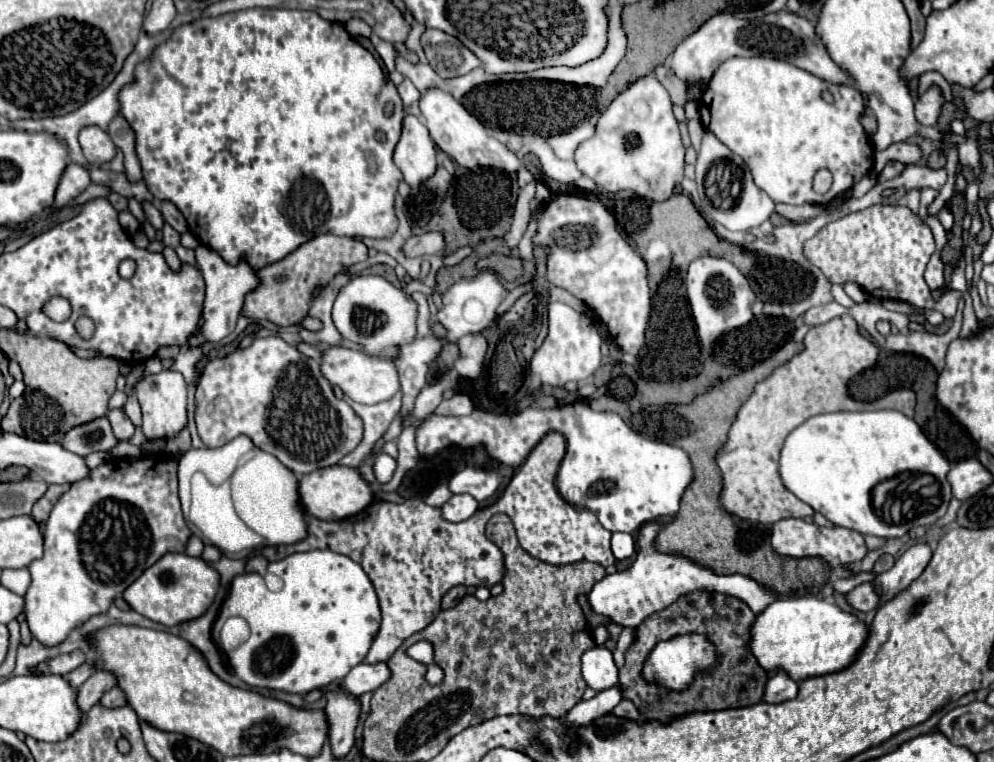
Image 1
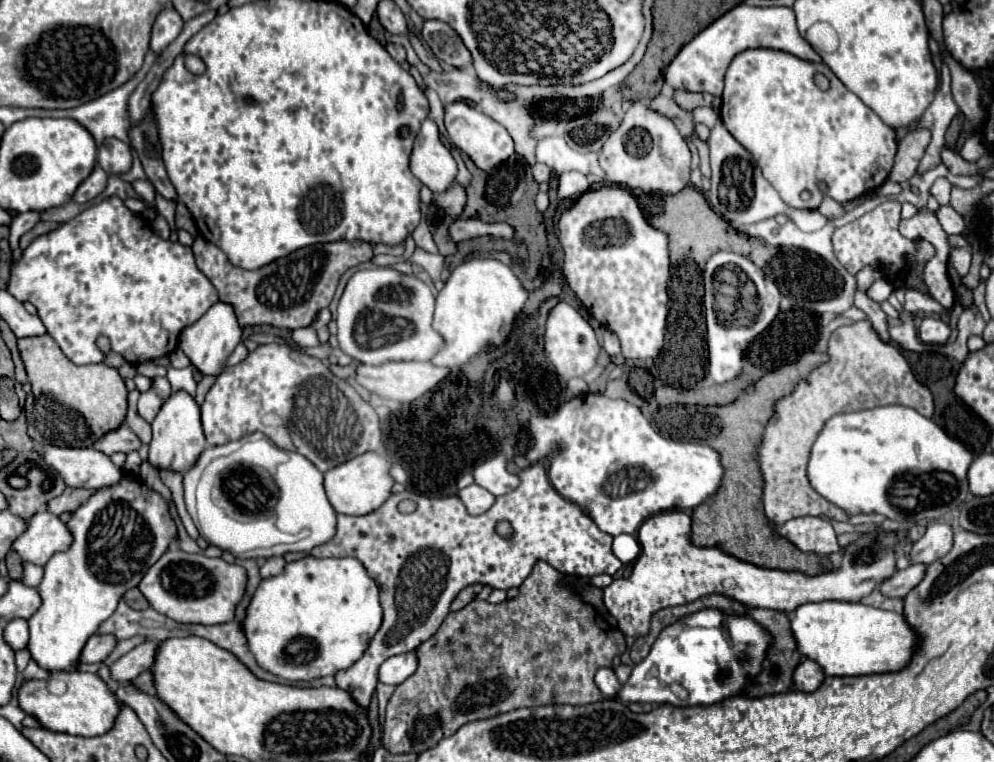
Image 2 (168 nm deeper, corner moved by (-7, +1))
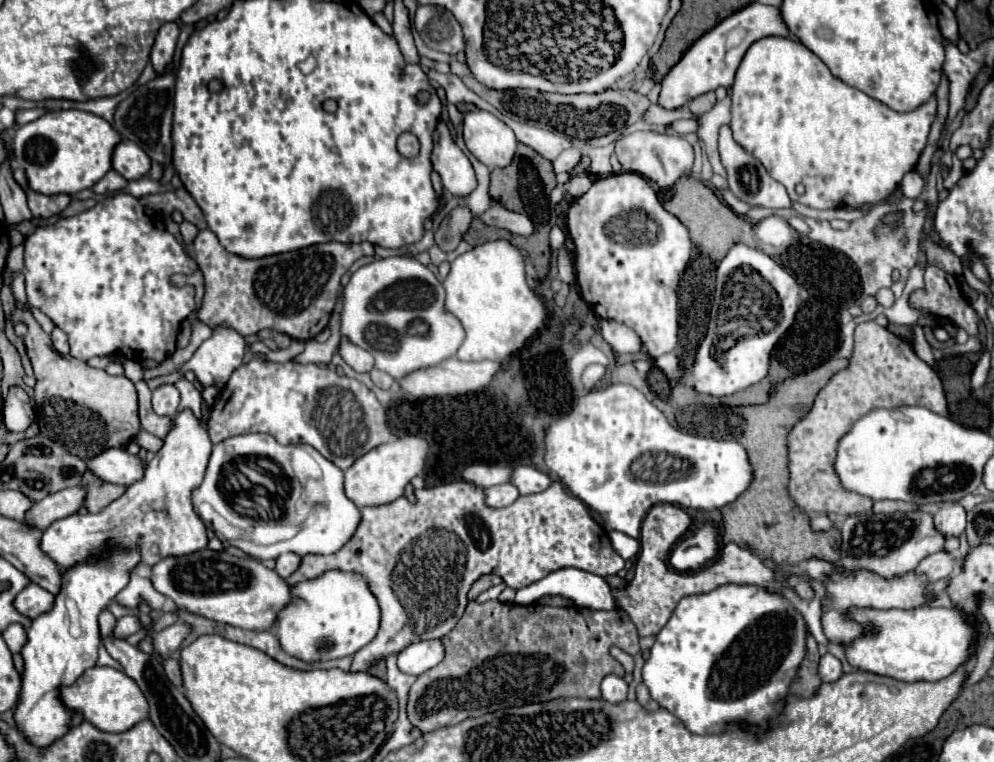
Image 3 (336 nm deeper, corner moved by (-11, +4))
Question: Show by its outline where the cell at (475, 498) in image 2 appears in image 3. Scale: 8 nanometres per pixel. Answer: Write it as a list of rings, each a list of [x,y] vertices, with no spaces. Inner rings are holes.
[[[511,483],[495,485],[495,487],[487,487],[485,489],[485,503],[487,503],[487,507],[507,507],[517,497],[519,497],[519,491]]]

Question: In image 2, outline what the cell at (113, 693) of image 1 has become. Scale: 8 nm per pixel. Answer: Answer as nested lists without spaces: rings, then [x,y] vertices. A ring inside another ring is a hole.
[[[151,670],[139,674],[139,678],[135,678],[135,684],[141,690],[147,690],[147,694],[155,694],[155,678],[153,678],[153,672]]]

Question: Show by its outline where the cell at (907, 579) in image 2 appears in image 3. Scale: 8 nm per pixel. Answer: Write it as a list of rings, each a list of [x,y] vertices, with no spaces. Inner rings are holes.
[[[939,551],[939,553],[933,553],[927,559],[923,559],[919,563],[919,567],[915,567],[915,573],[925,575],[929,583],[935,583],[939,579],[949,577],[953,573],[953,569],[955,569],[955,559],[949,553]]]

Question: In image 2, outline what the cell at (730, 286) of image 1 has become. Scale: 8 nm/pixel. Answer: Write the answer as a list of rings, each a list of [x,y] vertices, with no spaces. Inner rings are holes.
[[[717,252],[705,266],[705,324],[707,324],[707,378],[713,384],[725,384],[735,380],[743,372],[745,350],[749,344],[771,326],[779,314],[781,292],[773,280],[769,280],[761,268],[757,268],[747,256],[735,252]]]

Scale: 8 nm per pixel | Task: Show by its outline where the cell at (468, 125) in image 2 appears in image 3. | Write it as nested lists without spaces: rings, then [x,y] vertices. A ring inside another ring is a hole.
[[[467,111],[463,117],[467,149],[489,169],[507,167],[515,155],[517,139],[509,125],[489,111]]]

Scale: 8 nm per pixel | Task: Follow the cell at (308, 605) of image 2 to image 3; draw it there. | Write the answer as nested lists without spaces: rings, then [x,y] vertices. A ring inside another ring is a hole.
[[[331,569],[319,579],[307,579],[291,587],[291,601],[277,613],[273,627],[281,649],[307,663],[331,661],[355,655],[379,631],[379,603],[363,575]]]

